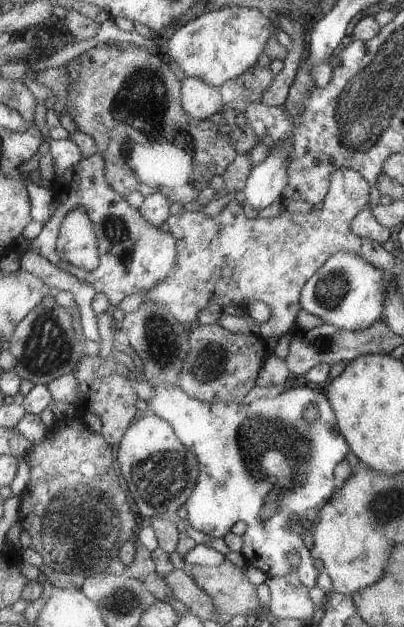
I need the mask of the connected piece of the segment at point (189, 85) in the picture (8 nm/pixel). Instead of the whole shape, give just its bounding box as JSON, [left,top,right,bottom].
[182,76,224,119]

